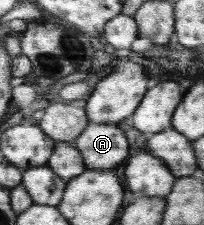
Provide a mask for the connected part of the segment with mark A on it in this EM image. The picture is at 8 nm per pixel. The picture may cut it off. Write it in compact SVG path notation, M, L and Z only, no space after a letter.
M88 122L73 144L82 154L85 169L110 171L128 157L124 132L112 123Z

